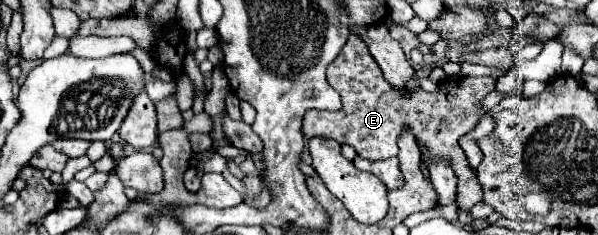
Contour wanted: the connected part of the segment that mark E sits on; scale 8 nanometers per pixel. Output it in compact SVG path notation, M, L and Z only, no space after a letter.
M350 35L340 55L328 65L326 79L330 85L342 95L342 109L338 111L308 111L304 115L302 133L306 137L328 137L338 143L352 145L362 159L378 161L388 159L398 153L396 139L404 125L412 129L418 143L424 143L428 149L428 161L436 155L444 155L452 159L452 167L458 175L458 207L460 211L470 211L478 201L482 201L482 187L474 173L468 167L466 155L458 143L458 139L468 133L480 113L472 107L478 107L480 101L494 91L494 77L466 77L466 79L444 79L440 83L438 93L429 93L421 89L421 94L406 91L404 95L392 89L374 57L370 55L366 43L358 39L358 35Z

